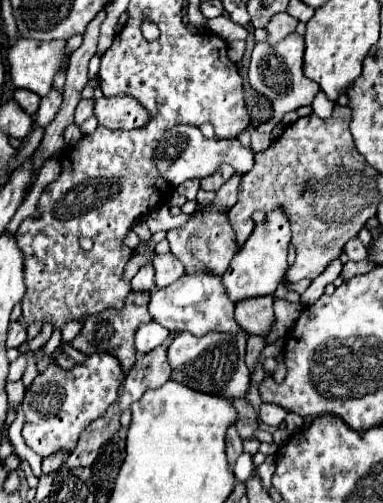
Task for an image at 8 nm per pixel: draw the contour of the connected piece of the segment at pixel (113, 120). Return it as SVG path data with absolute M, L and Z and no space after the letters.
M129 96L95 100L95 116L99 126L111 130L133 130L149 120L147 110L143 110L143 106L139 106L139 102Z

